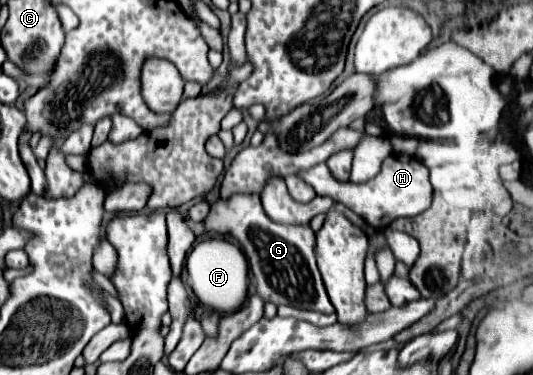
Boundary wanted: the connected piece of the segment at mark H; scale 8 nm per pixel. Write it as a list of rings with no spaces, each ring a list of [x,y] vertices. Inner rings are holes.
[[[399,153],[389,155],[381,165],[379,175],[365,183],[349,183],[349,181],[339,183],[333,179],[325,163],[315,165],[313,169],[301,171],[297,173],[297,177],[303,177],[307,183],[311,183],[317,193],[329,193],[331,199],[341,201],[345,207],[357,213],[373,229],[385,229],[389,227],[391,221],[399,217],[415,217],[423,213],[431,205],[431,193],[433,193],[427,167],[417,157],[399,155]]]

